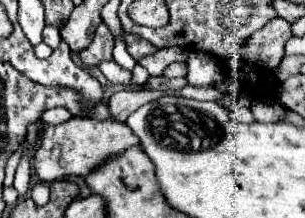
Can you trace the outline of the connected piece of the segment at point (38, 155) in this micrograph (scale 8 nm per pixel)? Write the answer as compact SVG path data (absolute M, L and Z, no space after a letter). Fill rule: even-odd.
M71 118L63 124L47 124L41 120L41 144L33 154L35 176L41 182L53 182L63 176L85 176L101 162L113 154L121 154L125 148L139 144L137 136L131 134L131 128L113 120L95 120L95 118Z

